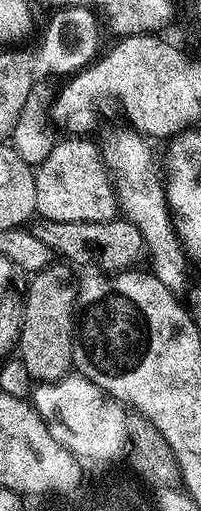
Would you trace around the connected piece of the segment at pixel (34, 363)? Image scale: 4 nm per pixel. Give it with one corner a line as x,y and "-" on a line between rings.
53,264
36,273
24,295
24,322
17,354
22,358
32,381
57,382
70,373
75,351
75,292
65,269

